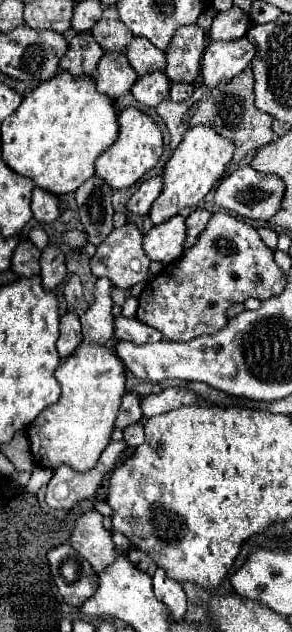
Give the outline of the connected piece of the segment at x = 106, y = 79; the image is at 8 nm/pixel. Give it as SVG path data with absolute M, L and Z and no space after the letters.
M123 52L105 54L95 72L97 92L109 96L111 100L125 96L135 84L135 80L137 80L137 74L135 70L131 70Z

